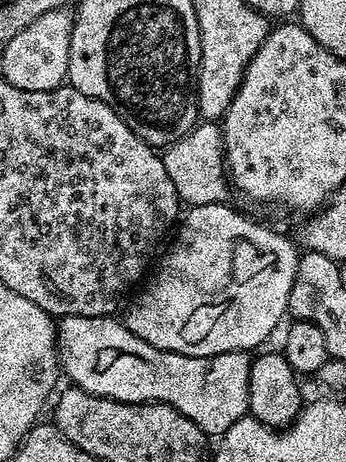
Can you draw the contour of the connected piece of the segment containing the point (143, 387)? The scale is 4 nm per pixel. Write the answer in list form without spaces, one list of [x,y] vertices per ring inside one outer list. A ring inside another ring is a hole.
[[[115,316],[61,317],[56,331],[56,352],[63,376],[90,395],[122,403],[146,405],[157,401],[178,410],[206,435],[222,435],[248,413],[248,388],[253,358],[244,351],[213,357],[191,357],[166,351],[138,339]]]

